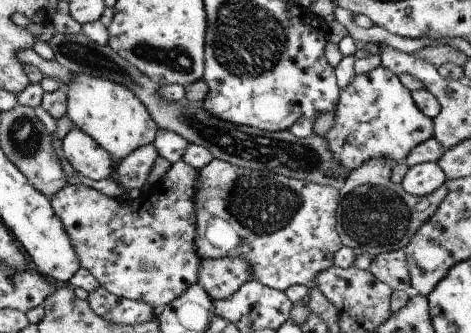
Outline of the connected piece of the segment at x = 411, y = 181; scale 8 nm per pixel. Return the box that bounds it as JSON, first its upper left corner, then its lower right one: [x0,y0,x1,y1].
[401,162,446,198]

